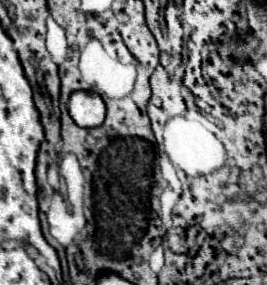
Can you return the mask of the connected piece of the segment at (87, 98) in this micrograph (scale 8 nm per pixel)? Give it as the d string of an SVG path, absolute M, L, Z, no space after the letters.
M73 92L69 98L69 116L81 128L97 128L105 120L105 104L95 92Z

